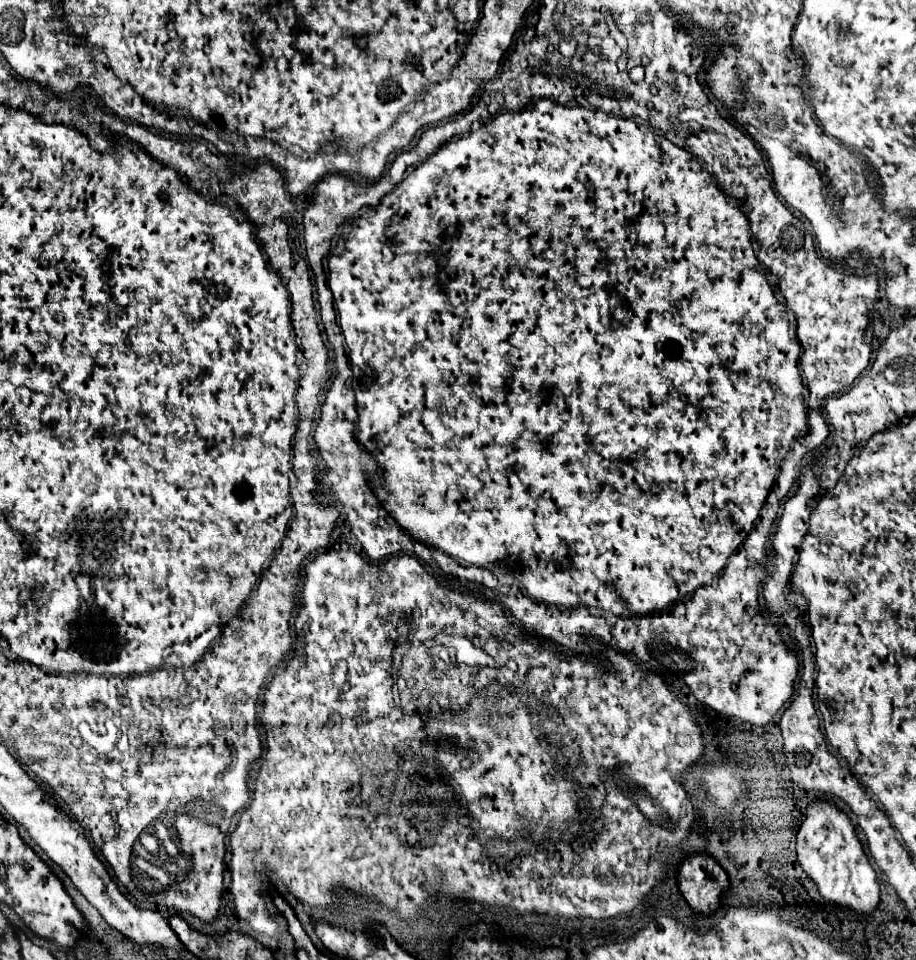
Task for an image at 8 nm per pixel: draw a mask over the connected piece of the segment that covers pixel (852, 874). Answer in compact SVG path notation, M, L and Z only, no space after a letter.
M814 802L808 806L806 820L798 830L796 852L802 870L818 886L822 898L860 914L872 914L878 908L880 886L876 882L876 872L870 866L848 816L836 806L828 802Z

